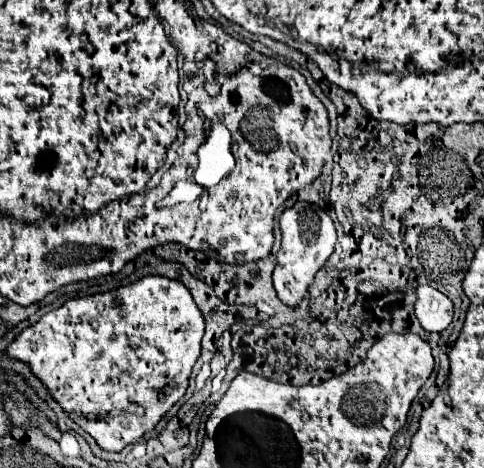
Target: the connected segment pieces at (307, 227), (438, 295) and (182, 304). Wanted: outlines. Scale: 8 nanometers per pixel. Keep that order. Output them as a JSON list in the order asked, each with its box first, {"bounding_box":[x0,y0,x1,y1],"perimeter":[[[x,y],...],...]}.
[{"bounding_box":[272,202,336,306],"perimeter":[[[296,202],[292,208],[286,208],[280,216],[280,230],[282,230],[282,246],[278,250],[276,268],[272,274],[274,288],[284,304],[296,306],[306,296],[306,290],[312,284],[314,274],[332,256],[336,244],[336,230],[328,212],[310,202]]]},{"bounding_box":[414,286,452,332],"perimeter":[[[432,286],[418,288],[418,300],[414,304],[416,318],[426,332],[442,332],[452,322],[452,302],[440,290]]]},{"bounding_box":[6,274,204,452],"perimeter":[[[148,274],[148,276],[144,276],[144,278],[136,280],[136,282],[130,282],[128,286],[120,286],[120,288],[104,292],[104,294],[94,294],[94,296],[86,296],[86,298],[68,300],[58,310],[52,310],[46,316],[42,316],[34,326],[22,330],[16,336],[16,340],[12,344],[8,344],[6,356],[28,364],[30,370],[32,370],[32,374],[48,388],[50,396],[60,404],[60,408],[66,414],[70,414],[70,418],[82,430],[86,430],[96,440],[96,444],[102,450],[106,450],[106,452],[120,452],[124,446],[134,444],[138,438],[142,438],[146,432],[150,432],[162,420],[162,416],[184,396],[184,392],[188,388],[190,370],[192,370],[194,362],[200,356],[200,340],[202,340],[202,336],[204,336],[204,316],[200,314],[194,298],[192,298],[192,294],[188,294],[188,288],[180,280],[172,280],[172,278],[166,278],[166,276]]]}]

